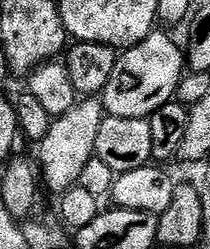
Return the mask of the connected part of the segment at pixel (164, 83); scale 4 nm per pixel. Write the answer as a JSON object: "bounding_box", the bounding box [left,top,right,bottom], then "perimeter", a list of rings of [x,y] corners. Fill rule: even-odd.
{"bounding_box":[101,30,185,120],"perimeter":[[[162,30],[150,32],[141,42],[126,49],[120,55],[117,66],[113,66],[113,75],[109,86],[101,94],[104,113],[117,118],[141,118],[146,120],[161,106],[175,100],[175,91],[185,75],[185,52],[171,36]]]}

